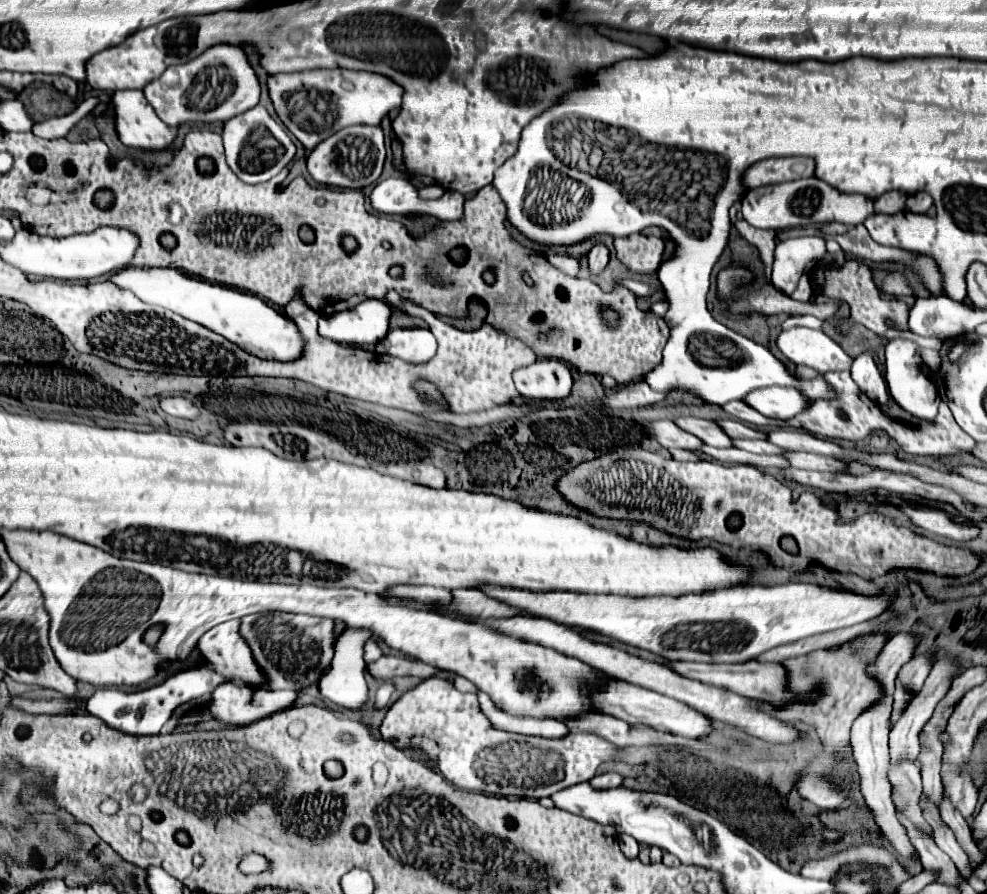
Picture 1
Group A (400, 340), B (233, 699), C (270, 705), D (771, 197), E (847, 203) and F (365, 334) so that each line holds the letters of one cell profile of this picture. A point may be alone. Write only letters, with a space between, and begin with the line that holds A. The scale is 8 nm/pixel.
A
B C
D E
F

